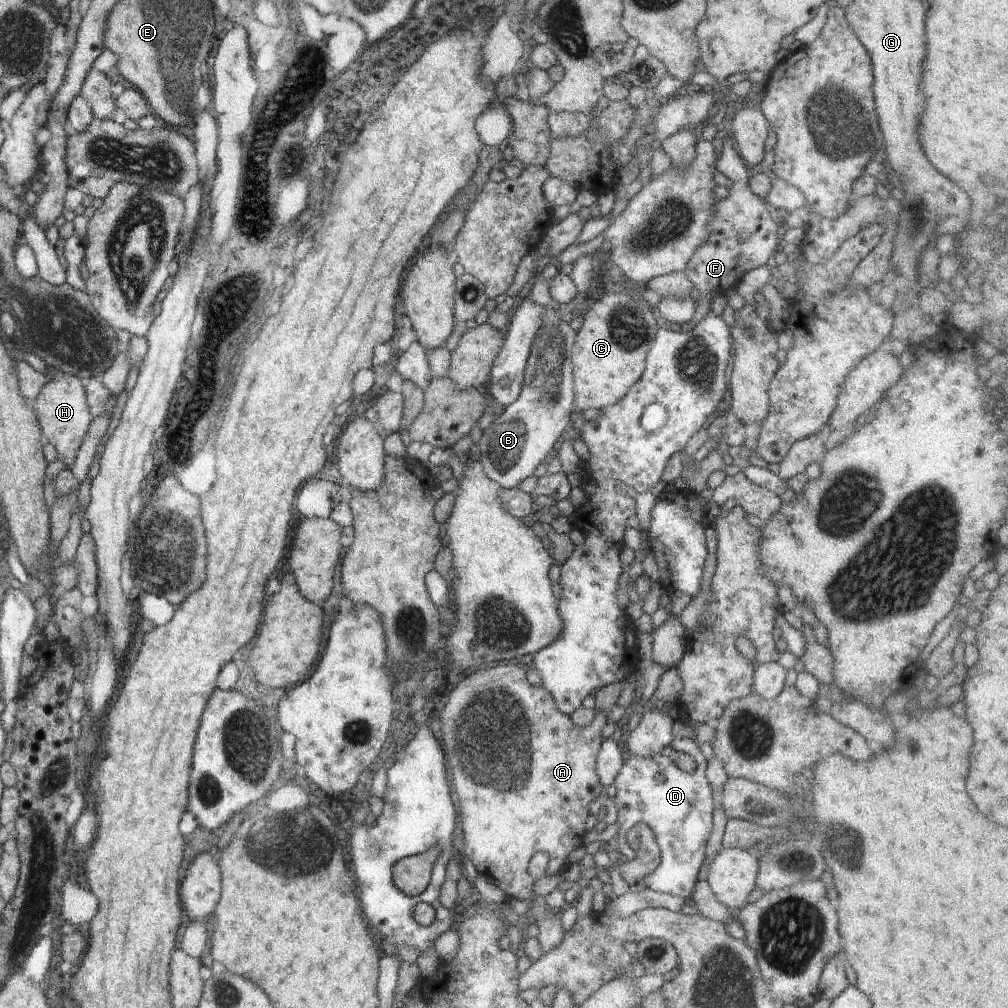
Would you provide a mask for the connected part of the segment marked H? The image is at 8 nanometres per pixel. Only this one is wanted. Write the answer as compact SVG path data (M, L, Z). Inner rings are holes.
M47 366L43 374L50 380L40 390L36 402L41 433L56 448L58 460L62 460L67 469L71 471L84 435L88 432L88 426L93 420L88 408L85 388L82 387L82 381L74 373L63 373L61 370Z

